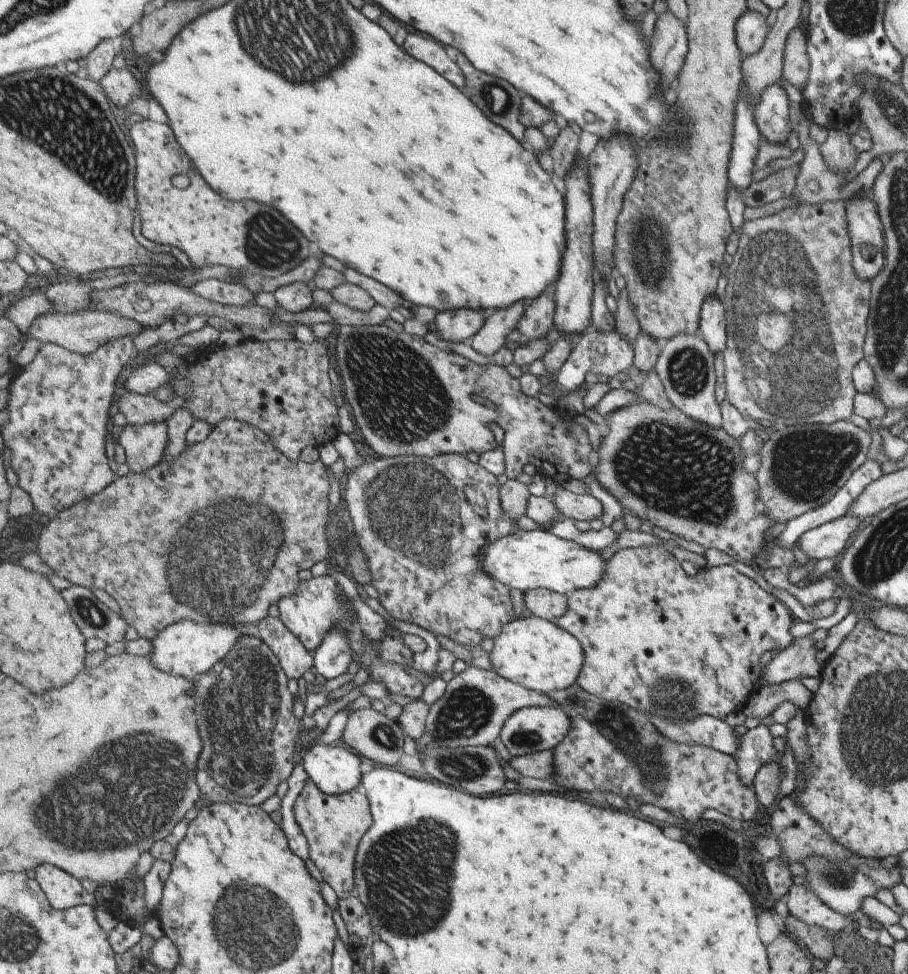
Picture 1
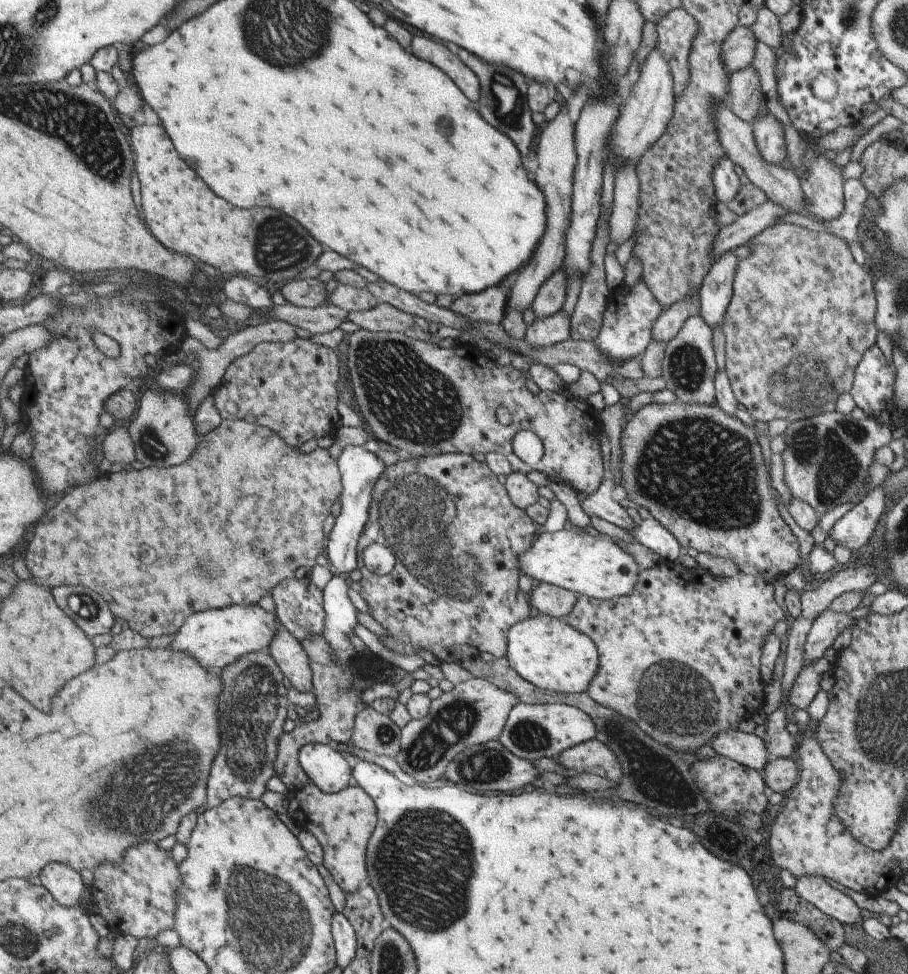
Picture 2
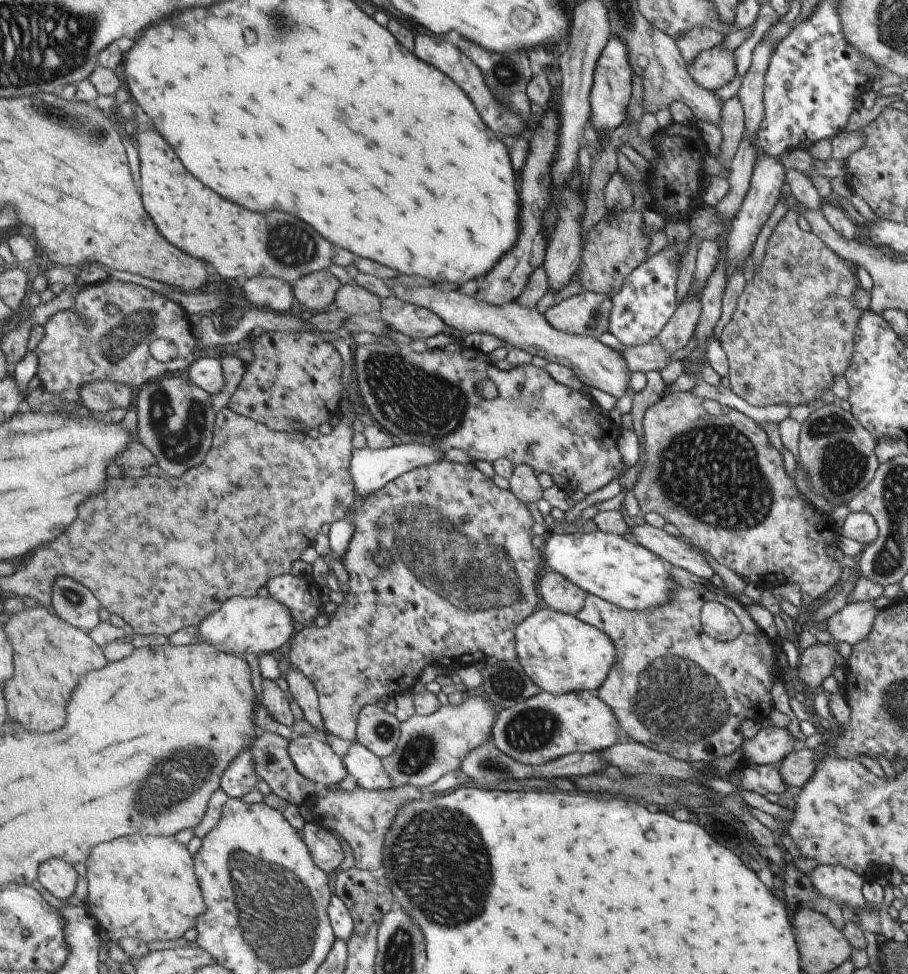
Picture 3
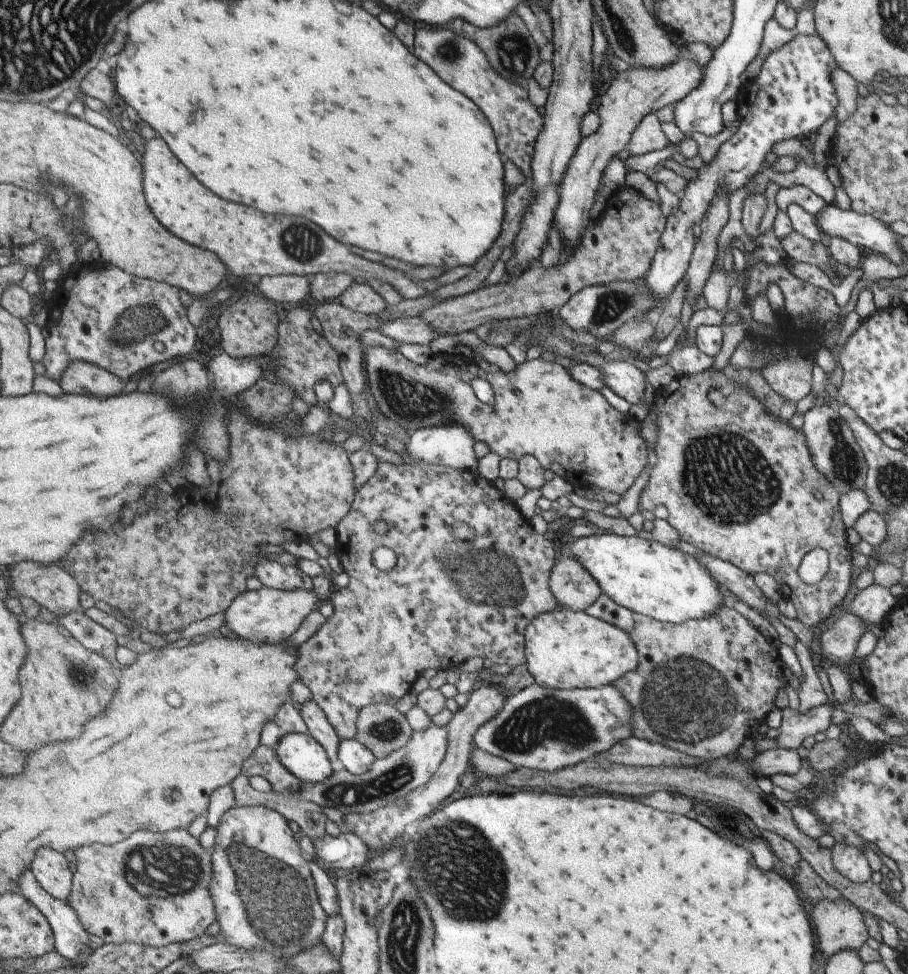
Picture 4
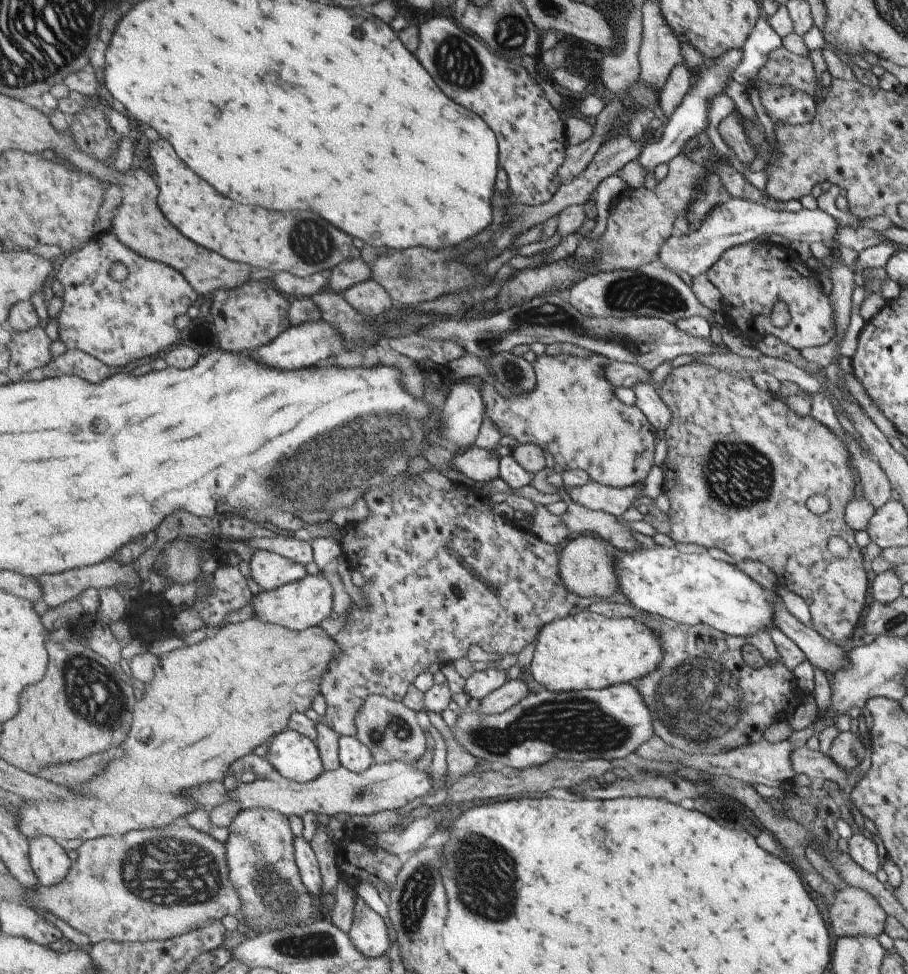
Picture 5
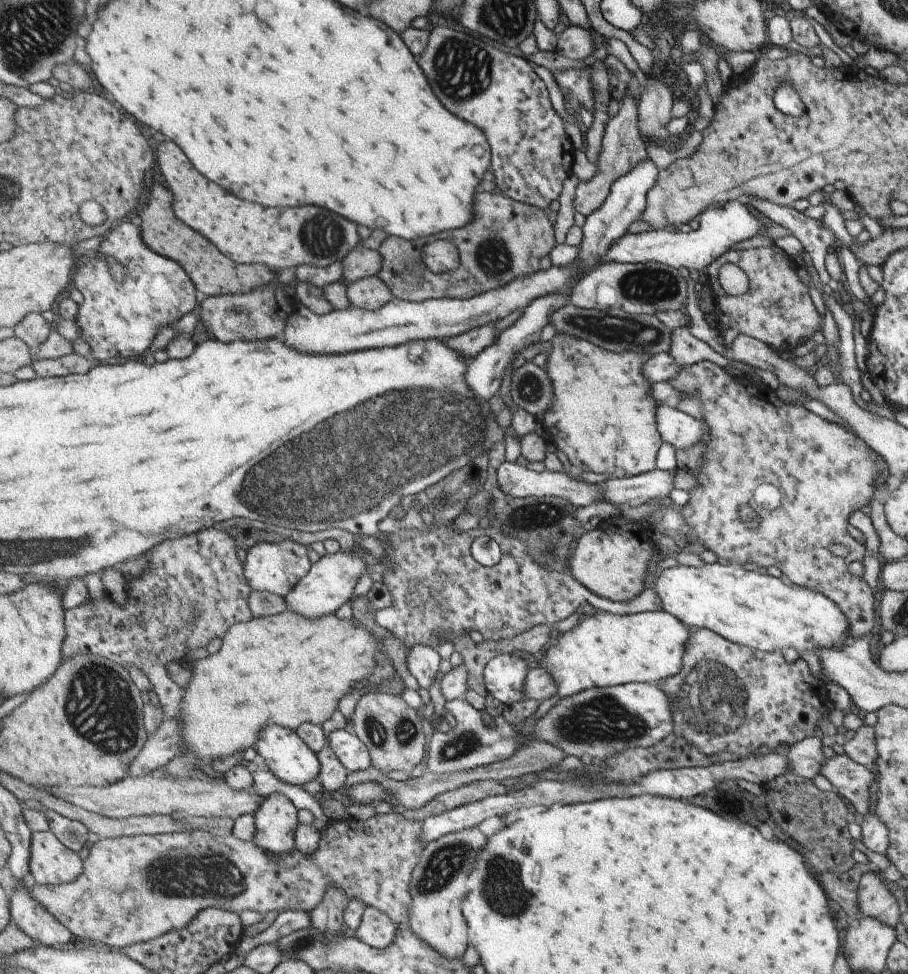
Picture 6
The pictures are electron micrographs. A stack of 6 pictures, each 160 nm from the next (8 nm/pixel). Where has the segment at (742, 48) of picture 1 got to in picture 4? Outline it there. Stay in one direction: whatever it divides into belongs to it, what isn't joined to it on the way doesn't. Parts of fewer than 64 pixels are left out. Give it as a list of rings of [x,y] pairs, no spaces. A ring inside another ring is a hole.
[[[687,58],[677,60],[664,67],[635,67],[621,71],[610,82],[606,93],[600,98],[598,113],[601,126],[595,134],[582,137],[578,151],[564,175],[560,203],[556,208],[556,225],[560,228],[566,247],[572,247],[572,254],[587,224],[591,222],[592,206],[598,188],[602,184],[604,172],[613,158],[628,148],[631,133],[649,112],[657,112],[662,106],[681,100],[690,90],[698,87],[702,77],[702,67]]]

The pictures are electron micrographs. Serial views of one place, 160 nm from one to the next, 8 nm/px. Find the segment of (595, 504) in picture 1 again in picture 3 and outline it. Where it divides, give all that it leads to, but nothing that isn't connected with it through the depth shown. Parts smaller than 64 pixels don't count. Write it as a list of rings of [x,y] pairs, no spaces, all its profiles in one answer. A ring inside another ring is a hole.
[[[644,525],[630,528],[635,540],[673,567],[678,566],[689,574],[709,579],[713,576],[711,566],[701,553],[690,545],[689,541],[675,537],[655,525]]]

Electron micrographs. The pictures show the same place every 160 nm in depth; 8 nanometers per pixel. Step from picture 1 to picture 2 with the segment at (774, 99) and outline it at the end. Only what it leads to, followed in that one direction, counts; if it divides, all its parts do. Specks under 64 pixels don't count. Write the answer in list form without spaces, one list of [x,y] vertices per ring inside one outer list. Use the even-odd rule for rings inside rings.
[[[771,114],[755,116],[750,124],[760,157],[769,164],[781,164],[786,157],[786,144],[778,118]]]

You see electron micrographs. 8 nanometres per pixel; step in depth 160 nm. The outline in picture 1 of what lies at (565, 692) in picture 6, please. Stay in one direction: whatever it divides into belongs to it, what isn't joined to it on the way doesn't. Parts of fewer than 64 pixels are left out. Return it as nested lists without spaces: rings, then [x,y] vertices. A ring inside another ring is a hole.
[[[527,613],[507,624],[493,640],[490,653],[495,672],[531,690],[545,693],[563,691],[577,684],[584,664],[584,644],[557,623]]]

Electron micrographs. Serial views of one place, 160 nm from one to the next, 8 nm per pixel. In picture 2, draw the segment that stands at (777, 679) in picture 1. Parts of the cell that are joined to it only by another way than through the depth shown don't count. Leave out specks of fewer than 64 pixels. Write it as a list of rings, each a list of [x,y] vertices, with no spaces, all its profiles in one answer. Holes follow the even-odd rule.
[[[829,607],[816,616],[809,632],[806,632],[804,665],[821,657],[824,650],[833,644],[837,634],[841,634],[844,628],[853,628],[854,620],[849,613],[835,612]]]

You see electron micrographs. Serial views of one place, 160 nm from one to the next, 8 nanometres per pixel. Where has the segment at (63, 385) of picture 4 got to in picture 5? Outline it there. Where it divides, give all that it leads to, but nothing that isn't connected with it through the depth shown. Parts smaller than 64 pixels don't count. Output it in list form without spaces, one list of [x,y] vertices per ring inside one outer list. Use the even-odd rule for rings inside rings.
[[[78,350],[66,351],[42,368],[42,372],[47,379],[75,374],[94,383],[105,380],[115,371],[97,357]]]

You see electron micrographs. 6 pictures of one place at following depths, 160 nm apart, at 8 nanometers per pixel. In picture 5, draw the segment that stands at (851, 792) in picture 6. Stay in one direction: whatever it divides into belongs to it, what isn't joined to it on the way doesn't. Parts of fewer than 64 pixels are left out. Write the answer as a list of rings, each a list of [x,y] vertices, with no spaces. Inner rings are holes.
[[[803,746],[791,751],[790,763],[794,774],[802,774],[809,778],[823,778],[824,781],[841,782],[845,785],[847,774],[845,769],[836,765],[825,753],[810,750]]]

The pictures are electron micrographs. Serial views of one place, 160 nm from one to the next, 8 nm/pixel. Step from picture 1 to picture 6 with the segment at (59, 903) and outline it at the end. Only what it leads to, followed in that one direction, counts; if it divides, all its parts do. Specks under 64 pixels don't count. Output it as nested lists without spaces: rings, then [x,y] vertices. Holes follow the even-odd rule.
[[[53,831],[32,833],[30,869],[35,884],[66,885],[84,874],[84,860]]]

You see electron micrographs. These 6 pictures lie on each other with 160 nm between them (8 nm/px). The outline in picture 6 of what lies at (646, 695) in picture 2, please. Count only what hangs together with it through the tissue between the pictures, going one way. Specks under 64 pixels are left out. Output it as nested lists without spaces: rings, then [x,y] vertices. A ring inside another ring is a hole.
[[[693,629],[690,630],[689,644],[686,647],[685,656],[682,659],[682,668],[676,675],[670,676],[667,679],[663,679],[660,682],[660,688],[663,693],[669,698],[669,703],[673,704],[673,712],[671,713],[671,720],[674,722],[674,730],[677,736],[683,737],[686,741],[689,741],[692,745],[695,745],[702,753],[705,753],[708,757],[717,752],[731,752],[733,756],[737,758],[746,757],[757,751],[759,746],[767,746],[769,750],[775,750],[777,746],[791,747],[797,741],[803,740],[807,737],[816,737],[815,728],[819,728],[822,731],[823,736],[833,736],[837,734],[836,727],[831,724],[827,719],[828,714],[833,710],[831,702],[829,702],[825,692],[823,691],[823,684],[815,678],[807,664],[799,656],[790,656],[787,653],[779,651],[765,652],[755,650],[754,648],[732,643],[725,640],[717,633],[711,632],[707,629]]]

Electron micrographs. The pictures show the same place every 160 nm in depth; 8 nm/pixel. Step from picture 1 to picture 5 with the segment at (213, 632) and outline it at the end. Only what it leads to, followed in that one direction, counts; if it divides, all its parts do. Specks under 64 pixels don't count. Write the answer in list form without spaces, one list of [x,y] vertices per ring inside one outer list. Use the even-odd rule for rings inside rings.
[[[321,570],[316,575],[307,575],[303,580],[298,580],[284,587],[263,591],[253,598],[254,614],[253,618],[259,617],[264,621],[269,621],[294,631],[304,631],[305,629],[317,626],[321,622],[328,622],[333,607],[333,586],[329,578]]]

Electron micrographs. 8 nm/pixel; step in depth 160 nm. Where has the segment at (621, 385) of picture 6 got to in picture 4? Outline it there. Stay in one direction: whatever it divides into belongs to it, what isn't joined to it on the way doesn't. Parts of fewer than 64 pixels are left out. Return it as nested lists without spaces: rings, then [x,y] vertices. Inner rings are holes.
[[[368,345],[364,356],[366,376],[370,392],[387,418],[390,426],[401,426],[413,435],[417,429],[426,426],[454,423],[459,421],[468,426],[477,441],[484,442],[502,459],[512,458],[520,461],[522,456],[536,456],[545,469],[551,470],[578,486],[594,484],[603,490],[624,495],[633,480],[645,466],[645,444],[639,436],[639,422],[628,413],[613,408],[599,389],[592,389],[575,380],[571,371],[559,362],[551,362],[541,357],[524,361],[512,373],[501,370],[485,372],[473,360],[463,355],[436,355],[424,366],[407,360],[401,352],[385,347]],[[481,377],[487,379],[496,392],[493,404],[481,402],[473,390],[473,381]]]

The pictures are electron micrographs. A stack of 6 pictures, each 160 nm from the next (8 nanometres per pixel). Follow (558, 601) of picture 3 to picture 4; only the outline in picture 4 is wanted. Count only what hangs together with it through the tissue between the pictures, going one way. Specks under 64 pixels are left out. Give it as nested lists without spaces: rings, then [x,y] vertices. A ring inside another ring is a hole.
[[[564,553],[550,576],[553,594],[562,608],[586,611],[605,592],[593,573],[577,558]]]

